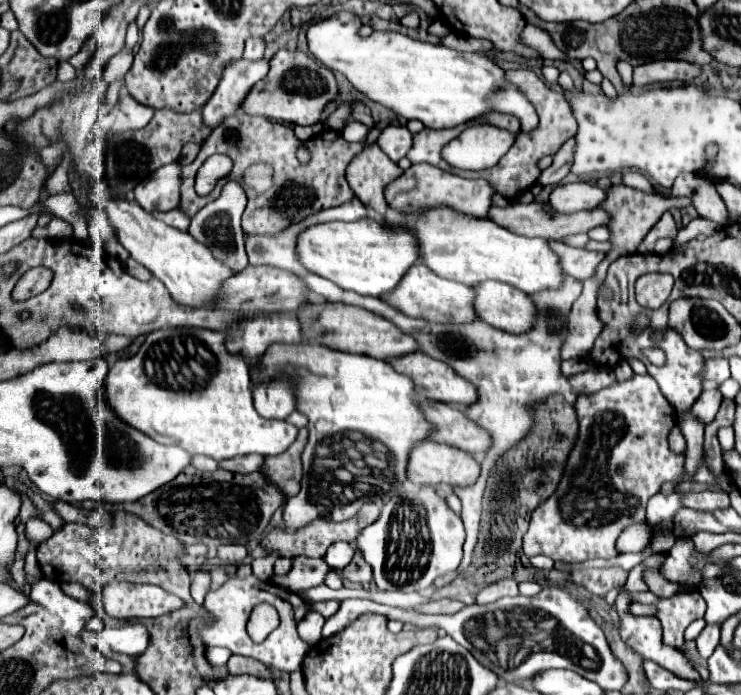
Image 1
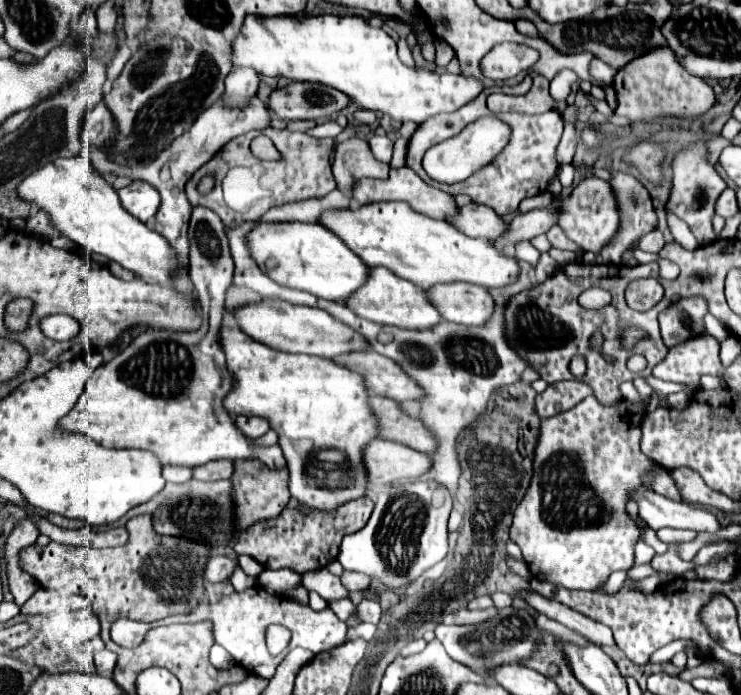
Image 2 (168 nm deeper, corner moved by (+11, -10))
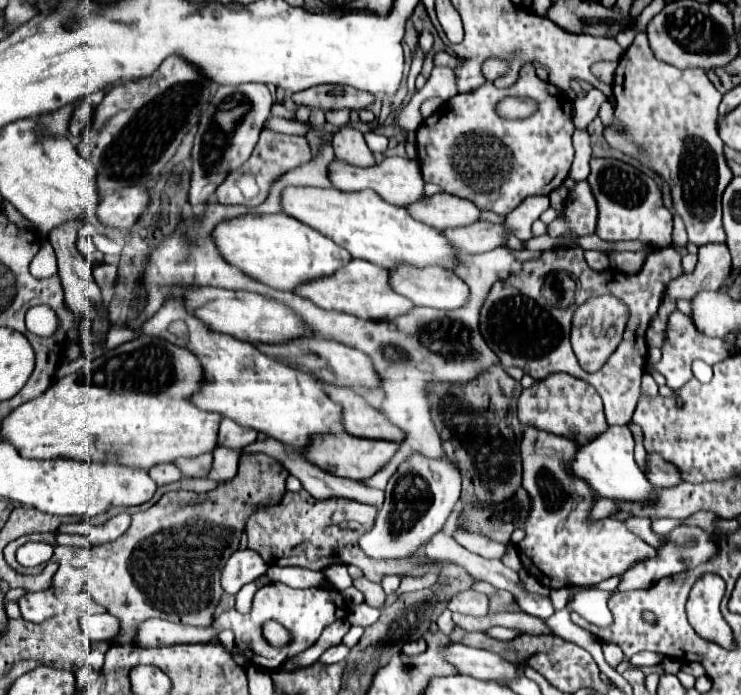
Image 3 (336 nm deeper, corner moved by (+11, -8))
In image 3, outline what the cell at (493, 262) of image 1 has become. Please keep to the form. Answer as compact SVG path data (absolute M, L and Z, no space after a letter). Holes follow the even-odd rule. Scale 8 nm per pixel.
M287 188L283 192L283 212L333 238L349 250L353 258L369 260L387 270L397 266L441 266L455 270L461 252L439 230L415 220L405 208L385 202L373 190L341 192L337 188Z

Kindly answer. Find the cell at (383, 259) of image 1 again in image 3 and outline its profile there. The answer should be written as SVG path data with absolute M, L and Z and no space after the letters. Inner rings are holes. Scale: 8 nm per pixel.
M245 214L221 222L213 230L213 236L227 262L245 270L259 282L287 292L295 292L297 286L305 282L327 278L351 262L347 250L287 214Z

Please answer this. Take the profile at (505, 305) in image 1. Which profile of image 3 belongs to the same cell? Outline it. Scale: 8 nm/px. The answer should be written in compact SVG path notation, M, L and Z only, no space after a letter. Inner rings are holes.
M401 266L397 270L391 270L391 286L401 296L409 298L415 306L427 306L437 310L457 310L469 300L469 286L453 272L439 266L427 266L427 268L411 268Z

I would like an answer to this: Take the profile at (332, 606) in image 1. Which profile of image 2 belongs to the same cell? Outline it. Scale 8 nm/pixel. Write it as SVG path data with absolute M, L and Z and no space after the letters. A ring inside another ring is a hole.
M249 588L245 592L235 592L227 598L223 598L217 604L199 604L193 612L189 614L179 614L179 616L171 616L165 620L157 620L153 624L143 624L143 622L135 622L135 620L117 620L111 628L111 638L115 644L135 650L137 646L143 644L145 634L151 628L163 626L163 624L171 624L171 622L185 622L185 624L193 624L193 622L203 622L209 620L213 624L213 640L215 644L223 646L233 660L243 666L249 672L255 672L261 678L273 678L273 672L279 666L281 658L275 658L269 654L267 644L265 644L265 628L269 624L281 624L287 626L293 632L293 648L307 648L313 654L319 652L327 652L333 650L337 646L341 646L345 642L345 632L347 632L347 624L341 622L331 608L325 608L321 612L311 610L307 604L301 604L297 600L285 598L285 596L273 596L269 592L265 592L263 588Z

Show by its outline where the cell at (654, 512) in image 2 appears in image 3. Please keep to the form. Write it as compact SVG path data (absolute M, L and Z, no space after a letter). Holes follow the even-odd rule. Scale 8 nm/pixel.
M609 426L603 434L599 434L593 442L581 446L581 450L575 454L571 462L573 476L589 482L589 486L597 490L597 494L603 498L623 500L633 504L653 504L657 500L657 488L649 484L645 474L635 464L633 444L635 444L633 434L627 426Z

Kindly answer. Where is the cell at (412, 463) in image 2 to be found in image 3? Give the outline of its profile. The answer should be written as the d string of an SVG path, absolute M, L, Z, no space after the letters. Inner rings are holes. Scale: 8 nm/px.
M339 432L339 434L327 434L327 436L313 438L313 444L305 452L305 456L313 464L325 468L327 472L335 476L363 482L369 476L377 474L389 462L389 458L393 458L393 454L397 452L397 446L399 444L387 442L387 440L369 440L369 438L357 438L349 432Z

